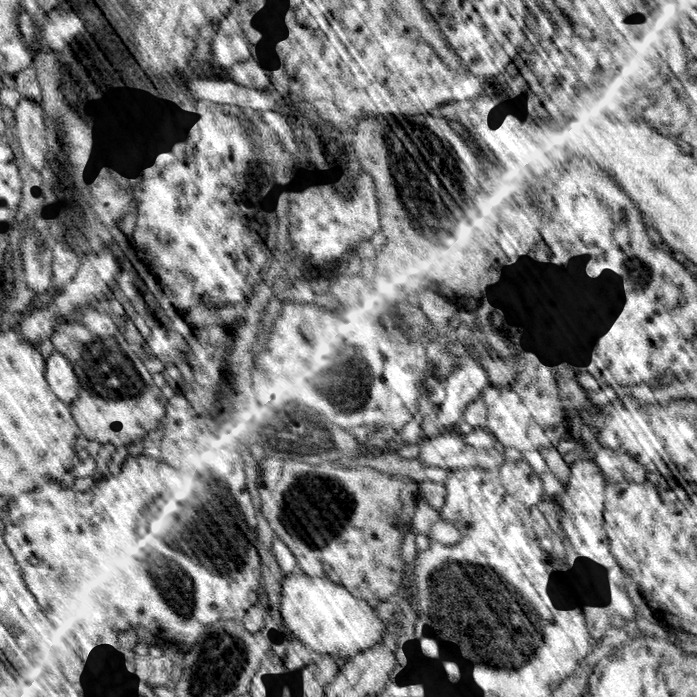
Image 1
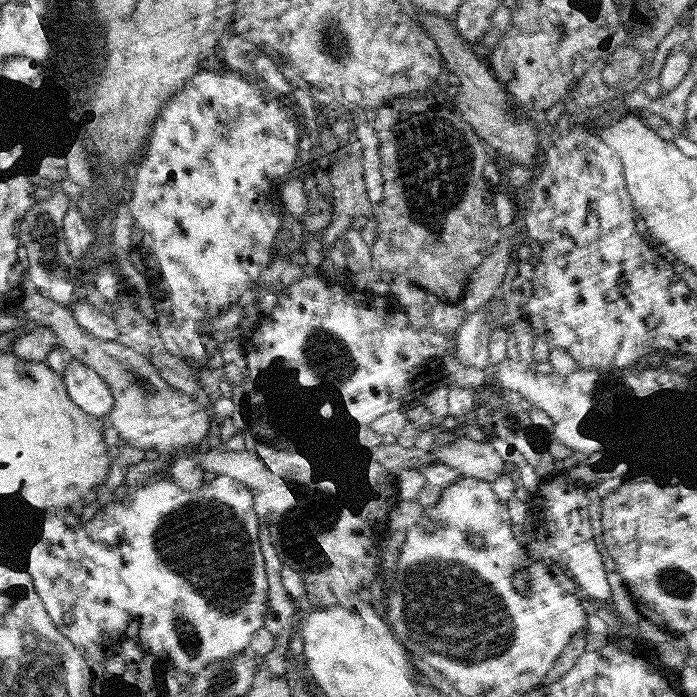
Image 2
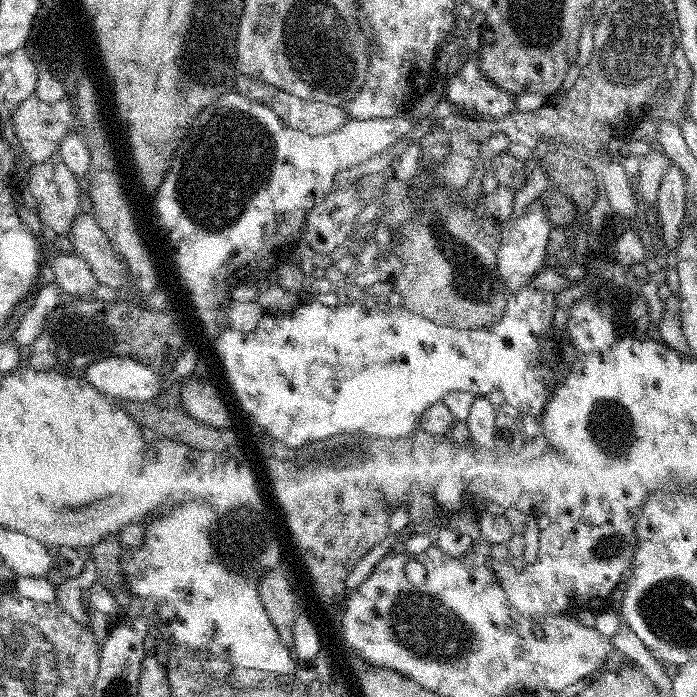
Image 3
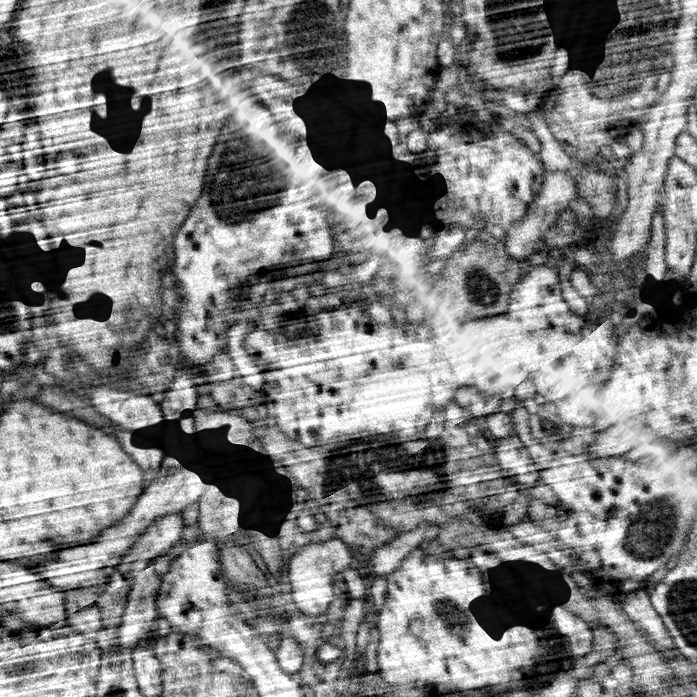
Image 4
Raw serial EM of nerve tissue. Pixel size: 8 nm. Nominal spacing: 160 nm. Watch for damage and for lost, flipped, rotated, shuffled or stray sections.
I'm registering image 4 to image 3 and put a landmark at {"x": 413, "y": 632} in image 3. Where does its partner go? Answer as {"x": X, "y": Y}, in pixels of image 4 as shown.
{"x": 443, "y": 621}

